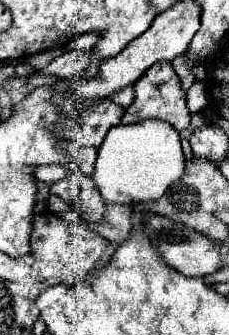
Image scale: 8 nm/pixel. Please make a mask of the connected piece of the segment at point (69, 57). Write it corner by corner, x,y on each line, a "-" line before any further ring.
93,48
83,52
83,50
69,50
61,58
55,58
41,74
51,74
51,76
61,76
69,78
75,74
81,74
89,68
89,58
93,54

